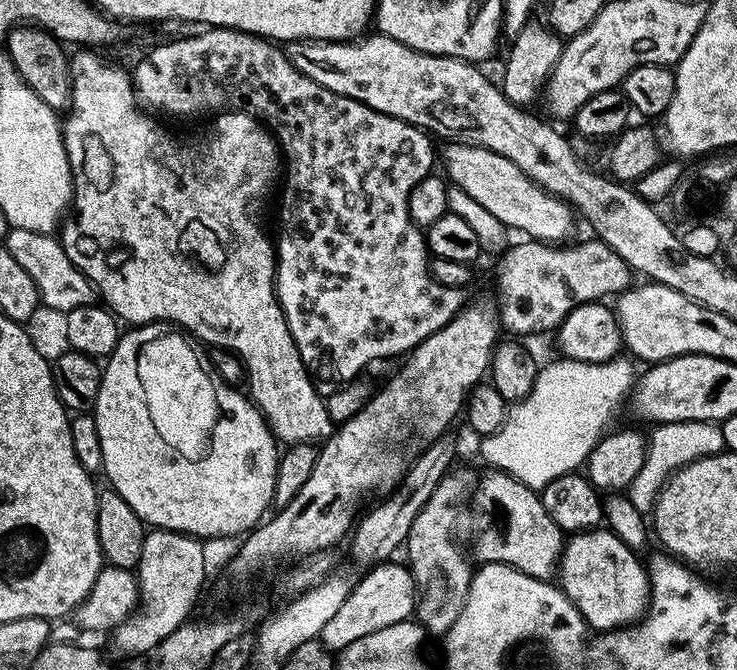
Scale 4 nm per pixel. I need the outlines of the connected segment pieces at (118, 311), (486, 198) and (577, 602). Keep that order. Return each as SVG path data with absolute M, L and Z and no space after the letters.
M80 50L77 56L73 55L70 60L70 67L72 69L72 103L70 107L67 109L66 115L62 120L62 131L64 133L64 145L66 146L66 154L68 155L68 161L70 162L70 166L72 167L72 199L70 201L70 215L63 221L62 227L58 232L58 239L60 244L66 250L66 258L70 258L70 262L74 262L74 266L78 266L78 270L82 272L86 276L89 282L92 283L93 288L96 290L97 297L102 301L104 308L109 310L113 316L116 317L117 321L123 322L128 326L139 326L141 324L158 324L158 323L166 323L171 324L181 330L183 330L189 337L195 338L201 345L208 344L207 346L211 346L212 348L222 348L226 352L233 352L236 356L239 356L240 361L244 363L244 371L246 373L246 392L250 397L253 404L256 405L257 410L264 415L264 420L268 423L268 429L272 431L273 437L281 445L289 446L292 444L310 444L313 442L323 441L325 438L332 435L334 431L334 423L331 418L328 417L327 414L327 406L325 404L325 397L323 395L319 396L316 393L316 388L312 385L312 380L308 377L309 369L302 362L302 358L298 354L298 350L294 346L294 342L290 338L290 332L288 327L286 326L286 320L284 315L282 314L282 310L280 309L279 302L276 301L276 249L274 247L273 241L268 240L268 236L264 233L264 228L260 225L260 207L264 204L264 199L268 196L268 187L272 184L272 179L277 176L282 168L282 153L278 147L278 141L275 136L272 135L271 132L268 131L265 125L261 124L259 120L256 119L255 116L248 115L247 112L241 112L239 110L225 110L219 115L215 117L216 120L212 124L212 129L208 132L208 137L205 138L201 144L179 144L178 141L175 140L174 137L171 136L170 133L167 132L166 129L163 128L162 125L159 124L156 119L151 115L145 114L138 107L138 101L136 99L136 89L132 86L132 78L131 75L127 71L123 72L122 69L119 68L116 64L107 64L104 60L99 60L98 57L95 56L95 51L92 50Z
M448 142L443 147L445 168L443 171L447 179L465 191L470 198L474 198L483 209L494 214L507 229L517 228L533 241L564 240L563 236L572 228L573 209L559 196L553 196L551 192L539 188L525 172L514 166L514 162L510 162L510 158L502 158L502 154L494 154L494 150L476 148L472 144Z
M604 526L578 531L567 537L558 561L558 587L575 606L589 629L608 634L627 628L644 618L650 589L645 567L636 561L637 553L628 548Z

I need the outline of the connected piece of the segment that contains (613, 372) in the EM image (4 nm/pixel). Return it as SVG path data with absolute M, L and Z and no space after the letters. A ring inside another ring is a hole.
M558 358L543 365L529 394L505 411L503 424L494 435L481 439L480 452L488 466L537 490L581 467L634 383L634 371L620 359L583 363Z

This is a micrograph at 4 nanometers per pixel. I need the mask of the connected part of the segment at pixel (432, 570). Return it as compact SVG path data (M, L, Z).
M450 472L440 480L414 522L405 540L404 555L412 578L415 604L413 613L417 623L429 634L447 635L456 624L458 614L465 604L471 580L472 566L466 562L454 538L456 506L468 482L462 472Z

